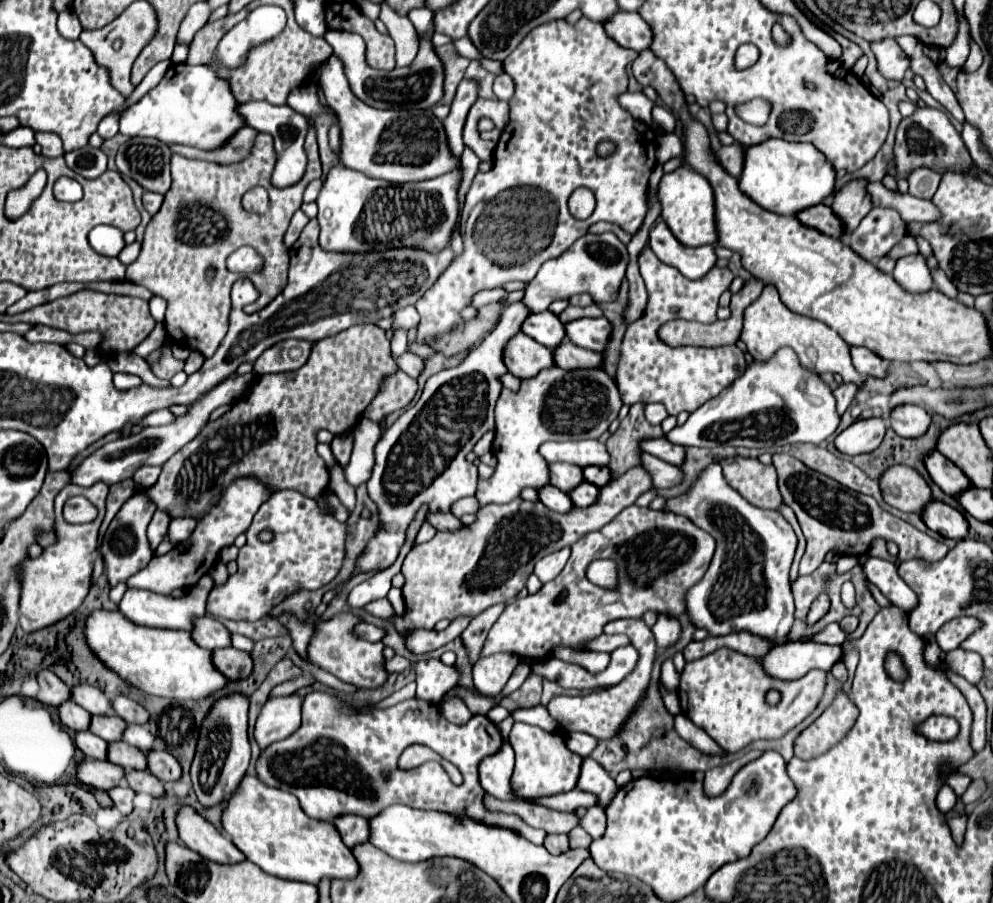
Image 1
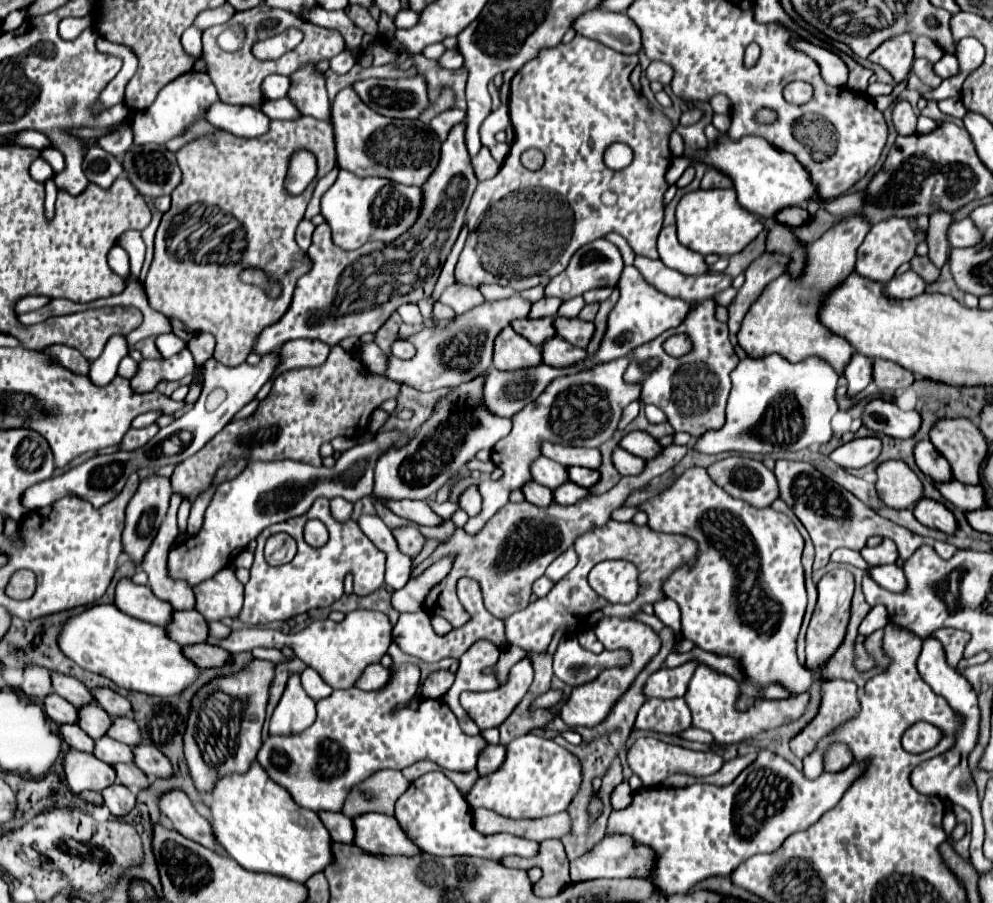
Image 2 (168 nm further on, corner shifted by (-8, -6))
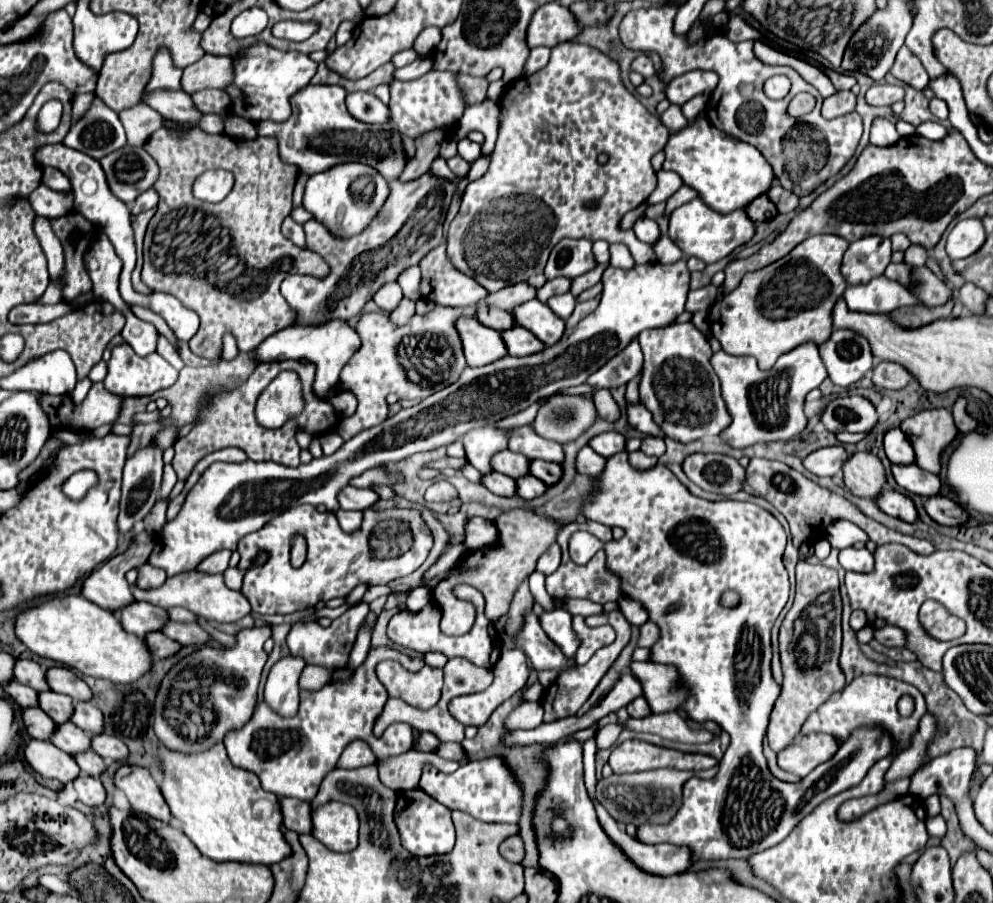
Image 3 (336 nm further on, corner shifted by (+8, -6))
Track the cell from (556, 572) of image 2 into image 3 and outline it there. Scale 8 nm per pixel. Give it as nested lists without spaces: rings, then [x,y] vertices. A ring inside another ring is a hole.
[[[552,543],[552,545],[544,551],[544,555],[540,555],[538,565],[536,565],[536,571],[544,573],[544,575],[550,575],[550,573],[554,573],[554,569],[556,569],[558,565],[560,565],[560,545]]]

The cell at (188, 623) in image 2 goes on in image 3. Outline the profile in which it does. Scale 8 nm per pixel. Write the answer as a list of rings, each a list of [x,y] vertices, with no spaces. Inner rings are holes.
[[[132,601],[130,605],[118,611],[118,617],[124,631],[134,633],[138,637],[144,637],[144,633],[150,631],[160,631],[162,625],[168,621],[164,609],[146,601]]]

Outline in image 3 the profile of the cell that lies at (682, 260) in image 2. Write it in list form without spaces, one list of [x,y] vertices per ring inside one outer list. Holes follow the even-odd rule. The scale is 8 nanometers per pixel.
[[[648,217],[636,219],[636,223],[632,225],[632,231],[636,233],[636,237],[638,237],[640,241],[644,241],[644,243],[648,243],[648,245],[656,243],[658,237],[660,237],[660,229],[658,229],[656,221],[652,221],[652,219],[648,219]]]

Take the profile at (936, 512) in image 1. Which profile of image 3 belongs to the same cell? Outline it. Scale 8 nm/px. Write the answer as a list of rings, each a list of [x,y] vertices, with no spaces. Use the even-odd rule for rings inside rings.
[[[882,489],[882,493],[876,497],[876,505],[882,513],[896,517],[896,519],[902,519],[902,521],[912,523],[918,519],[914,503],[906,495],[902,495],[894,489]]]

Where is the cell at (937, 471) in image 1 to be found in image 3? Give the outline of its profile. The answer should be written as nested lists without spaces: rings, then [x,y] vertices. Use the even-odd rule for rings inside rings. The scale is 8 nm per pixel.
[[[898,427],[886,431],[884,451],[886,451],[886,457],[890,459],[890,463],[896,463],[896,465],[914,463],[912,461],[912,447],[908,445],[908,439],[904,437],[904,433]]]

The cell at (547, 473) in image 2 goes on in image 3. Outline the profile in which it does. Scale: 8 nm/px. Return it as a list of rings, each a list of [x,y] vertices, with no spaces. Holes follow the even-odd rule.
[[[508,449],[496,453],[492,457],[490,465],[492,465],[494,471],[504,473],[504,475],[508,475],[512,479],[522,477],[522,475],[528,475],[528,459],[524,455],[520,455],[520,453],[512,453]]]

